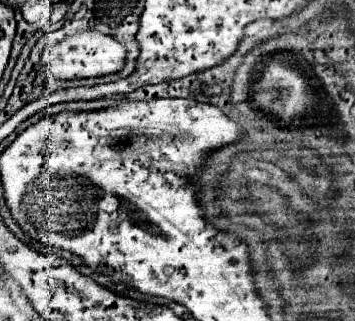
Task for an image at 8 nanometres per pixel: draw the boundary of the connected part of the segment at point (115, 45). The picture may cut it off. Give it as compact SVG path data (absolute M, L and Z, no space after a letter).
M81 32L75 36L67 36L61 42L45 46L41 54L41 66L47 74L57 80L81 80L81 78L99 78L107 74L121 72L125 66L127 50L115 38L101 32Z

